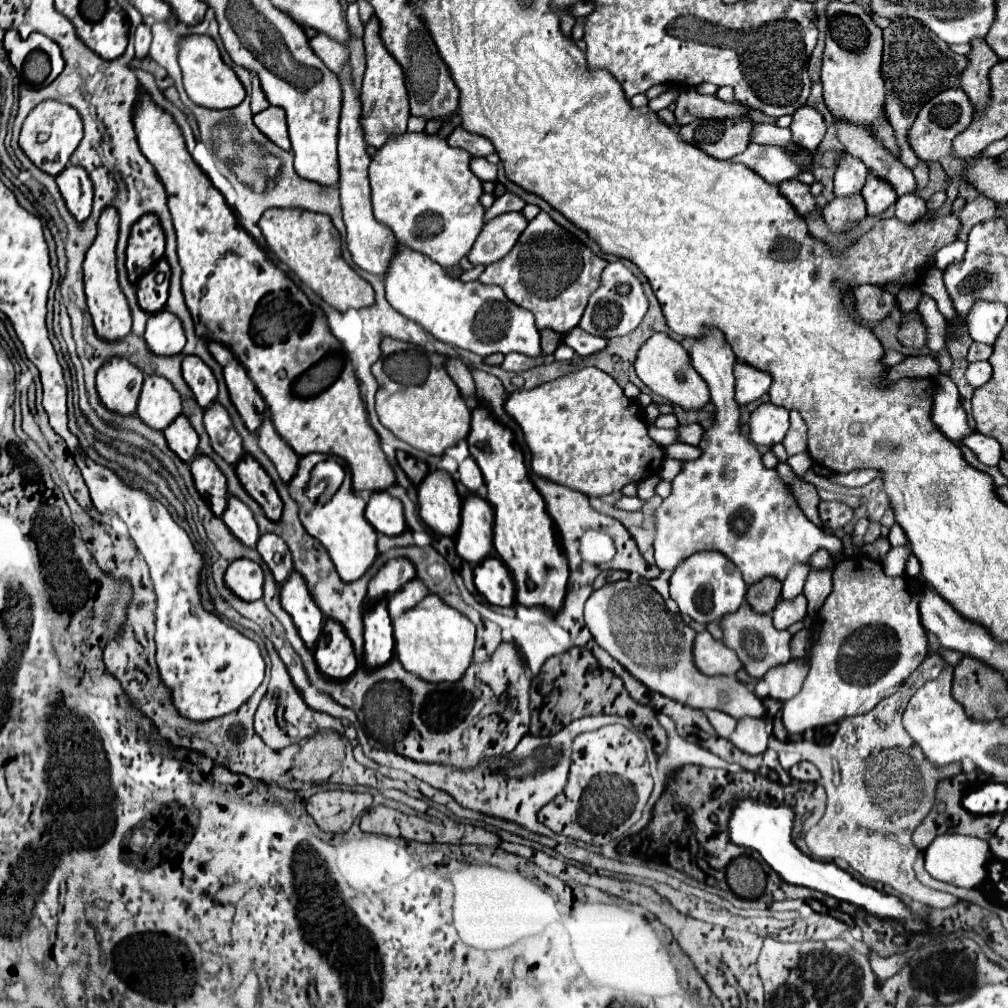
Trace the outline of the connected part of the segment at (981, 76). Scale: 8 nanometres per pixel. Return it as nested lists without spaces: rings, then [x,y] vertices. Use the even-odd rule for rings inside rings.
[[[973,40],[971,46],[973,46],[973,50],[967,56],[969,66],[961,76],[961,88],[969,96],[975,110],[983,112],[983,108],[987,108],[987,100],[991,100],[989,72],[999,62],[999,58],[983,40]]]

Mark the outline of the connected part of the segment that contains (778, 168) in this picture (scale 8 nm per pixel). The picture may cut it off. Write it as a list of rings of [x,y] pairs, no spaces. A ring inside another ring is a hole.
[[[749,144],[745,152],[741,152],[739,156],[733,156],[733,162],[745,164],[769,184],[779,184],[799,174],[799,166],[777,146]]]

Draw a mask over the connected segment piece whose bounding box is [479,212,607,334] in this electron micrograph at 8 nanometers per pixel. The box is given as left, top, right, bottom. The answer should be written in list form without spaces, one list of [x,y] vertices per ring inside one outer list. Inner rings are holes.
[[[541,212],[527,224],[513,250],[499,262],[493,262],[485,268],[485,272],[479,276],[479,282],[501,286],[509,300],[533,312],[539,330],[551,328],[559,334],[567,334],[579,324],[589,296],[599,288],[605,266],[605,258],[591,252],[547,212]]]

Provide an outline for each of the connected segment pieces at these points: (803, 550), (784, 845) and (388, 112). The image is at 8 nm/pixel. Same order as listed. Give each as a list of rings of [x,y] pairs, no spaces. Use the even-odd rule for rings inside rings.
[[[703,328],[703,336],[695,338],[689,356],[693,360],[695,370],[701,374],[701,378],[709,384],[711,402],[717,408],[715,424],[713,428],[705,430],[701,448],[703,454],[697,460],[683,462],[681,472],[673,480],[673,492],[669,498],[663,500],[663,504],[655,512],[657,520],[657,536],[655,536],[655,560],[661,568],[661,578],[669,580],[675,566],[691,556],[693,552],[701,550],[719,550],[723,552],[743,574],[745,584],[755,584],[757,580],[765,576],[775,576],[777,580],[785,580],[789,568],[797,562],[809,562],[809,556],[817,552],[819,548],[827,548],[835,558],[843,558],[843,544],[837,536],[821,532],[799,508],[797,500],[793,498],[791,490],[785,488],[785,484],[777,478],[775,470],[769,470],[761,464],[761,454],[757,452],[755,444],[745,438],[739,432],[739,404],[733,398],[735,388],[735,376],[733,376],[733,362],[737,360],[731,346],[723,338],[723,332],[719,328]]]
[[[739,800],[733,806],[733,814],[729,820],[729,838],[739,846],[757,850],[763,856],[763,860],[789,884],[807,886],[807,888],[819,890],[827,896],[857,904],[857,906],[865,908],[867,912],[881,916],[881,918],[897,918],[897,920],[905,922],[905,928],[909,932],[921,932],[925,928],[925,924],[921,920],[917,920],[899,898],[887,896],[871,886],[859,884],[845,870],[837,868],[831,862],[819,862],[811,856],[805,856],[791,840],[791,824],[793,824],[793,810],[789,806],[769,806],[769,804],[763,804],[757,800]]]
[[[371,16],[365,26],[363,42],[365,42],[365,54],[367,54],[367,70],[365,70],[363,88],[361,88],[361,104],[363,104],[361,126],[365,132],[365,142],[369,146],[381,148],[387,142],[387,138],[407,132],[407,120],[411,116],[407,88],[405,88],[401,66],[385,50],[383,42],[379,38],[379,20],[375,16]]]

